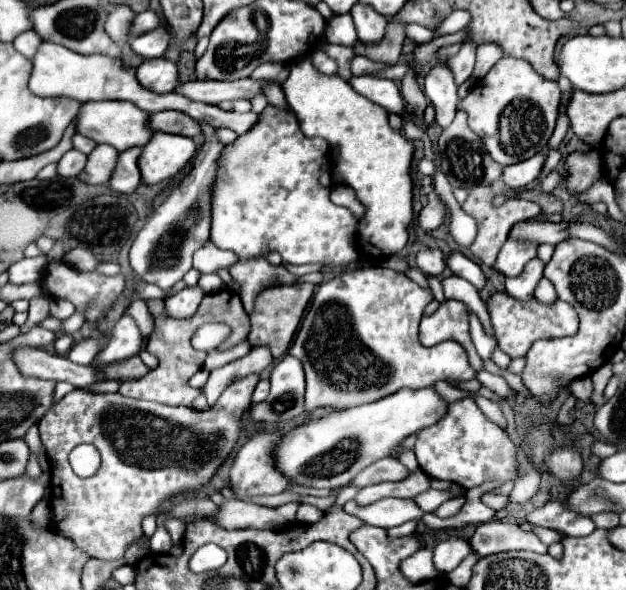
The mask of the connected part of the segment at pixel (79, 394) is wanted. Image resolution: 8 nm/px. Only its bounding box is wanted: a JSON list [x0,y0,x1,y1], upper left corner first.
[39,373,259,559]

